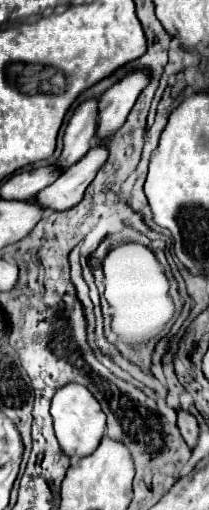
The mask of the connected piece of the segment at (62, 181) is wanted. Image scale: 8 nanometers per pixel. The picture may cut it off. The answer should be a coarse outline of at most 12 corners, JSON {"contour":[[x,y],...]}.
{"contour":[[94,144],[34,200],[64,212],[82,202],[108,150]]}

